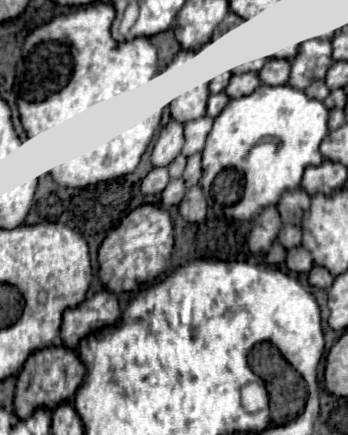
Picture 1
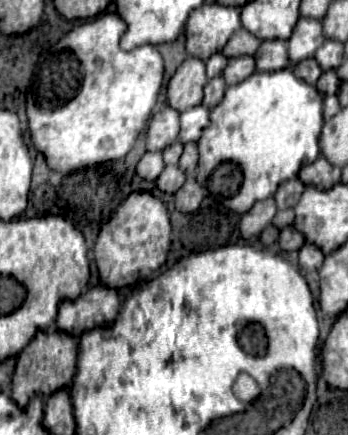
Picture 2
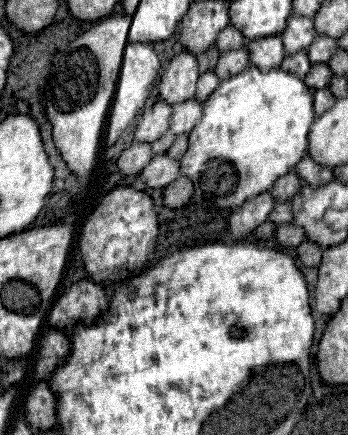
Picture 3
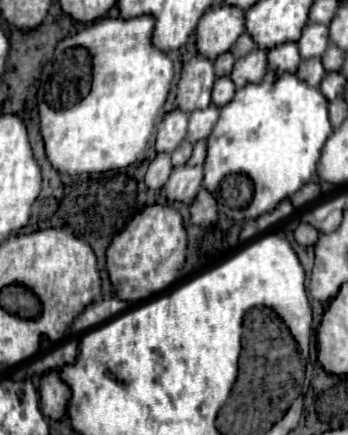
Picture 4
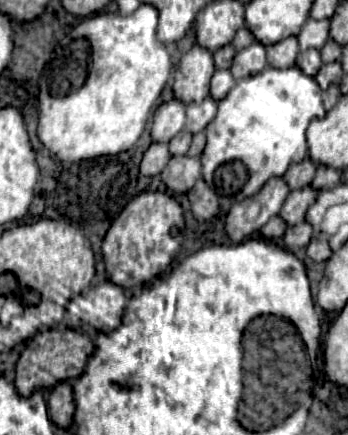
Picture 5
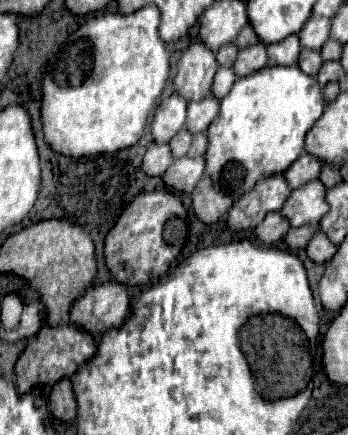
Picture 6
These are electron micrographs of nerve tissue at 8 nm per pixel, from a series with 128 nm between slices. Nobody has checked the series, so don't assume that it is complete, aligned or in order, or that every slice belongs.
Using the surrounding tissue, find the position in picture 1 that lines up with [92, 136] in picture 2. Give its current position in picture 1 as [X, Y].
[101, 154]

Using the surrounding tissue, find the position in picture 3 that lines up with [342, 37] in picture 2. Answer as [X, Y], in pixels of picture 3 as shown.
[332, 34]

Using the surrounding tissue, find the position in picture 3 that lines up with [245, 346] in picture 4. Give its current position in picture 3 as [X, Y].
[241, 355]

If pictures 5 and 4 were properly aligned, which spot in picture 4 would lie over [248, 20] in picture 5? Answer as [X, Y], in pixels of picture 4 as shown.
[250, 24]

